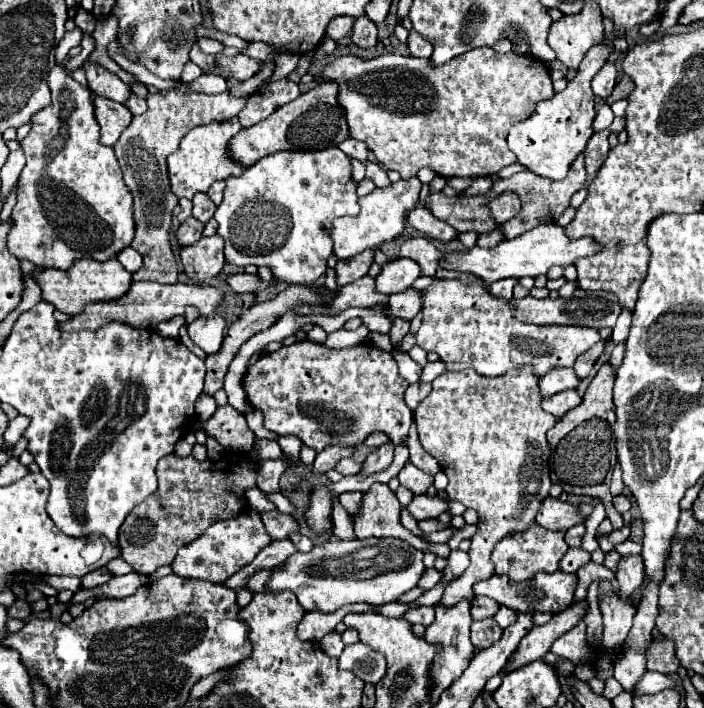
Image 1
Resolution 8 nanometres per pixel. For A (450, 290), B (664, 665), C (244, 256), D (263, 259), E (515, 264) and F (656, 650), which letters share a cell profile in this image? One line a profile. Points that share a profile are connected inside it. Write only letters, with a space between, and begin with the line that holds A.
A
B F
C D
E

